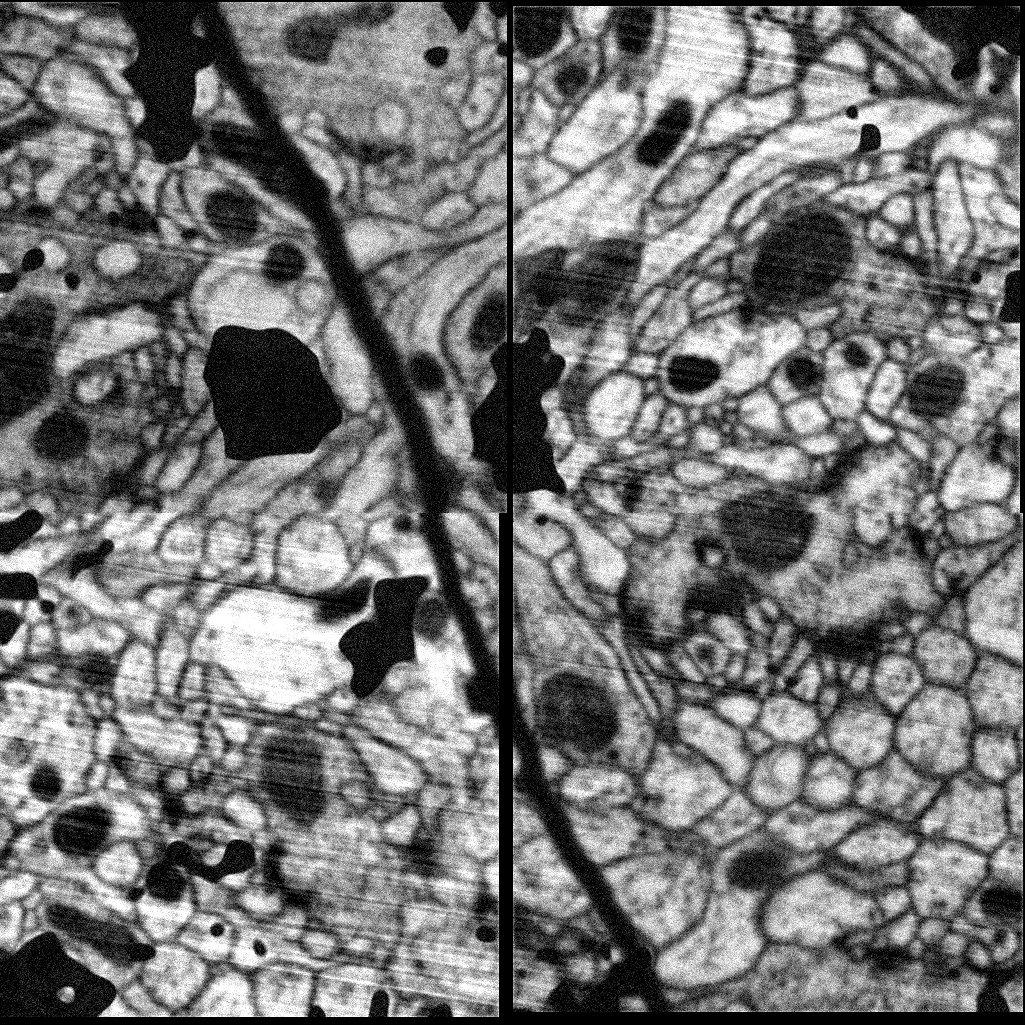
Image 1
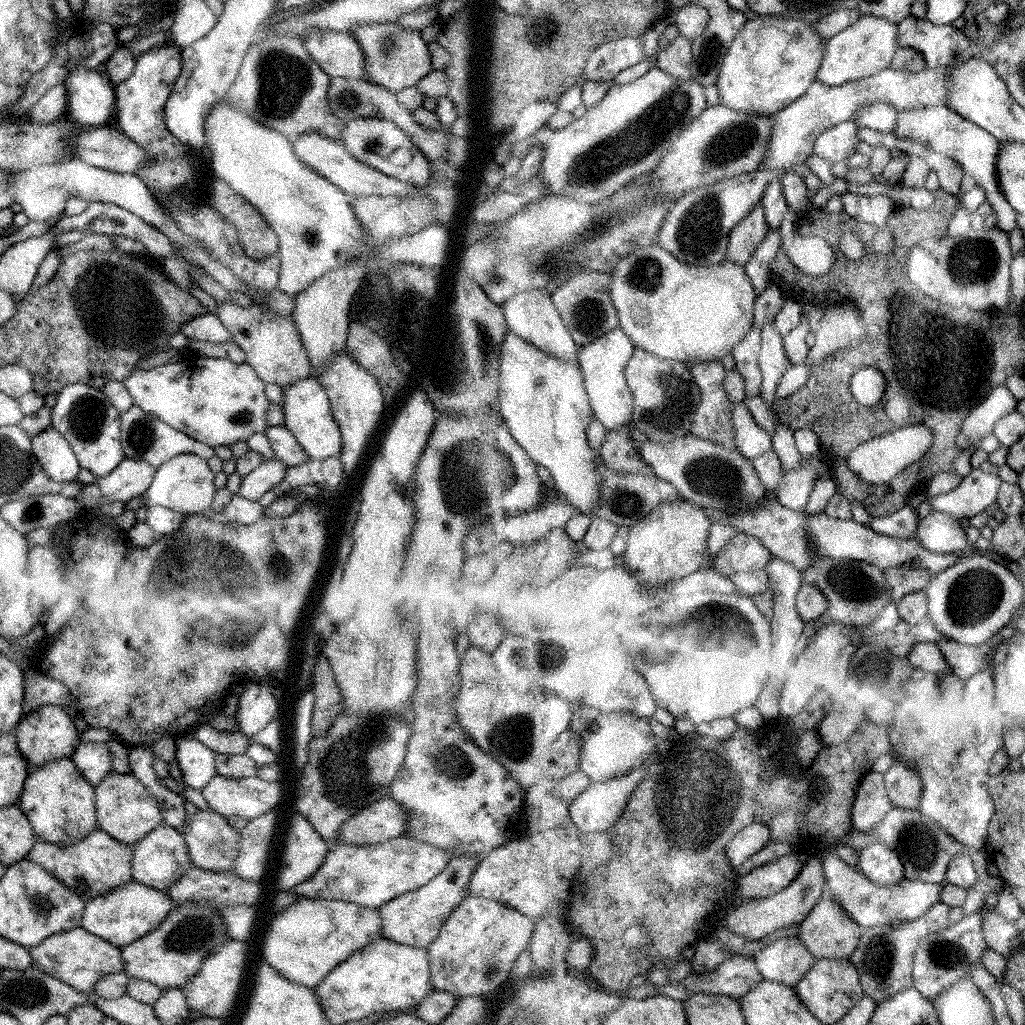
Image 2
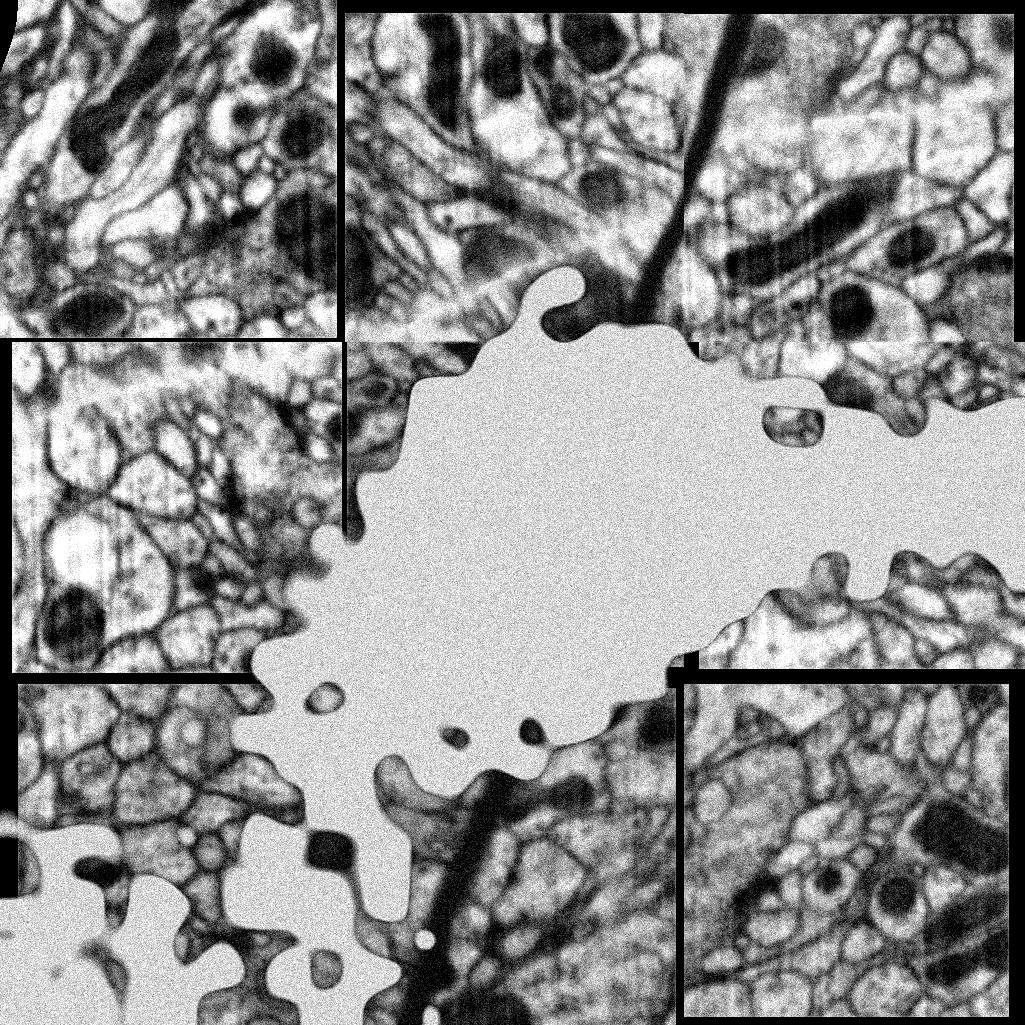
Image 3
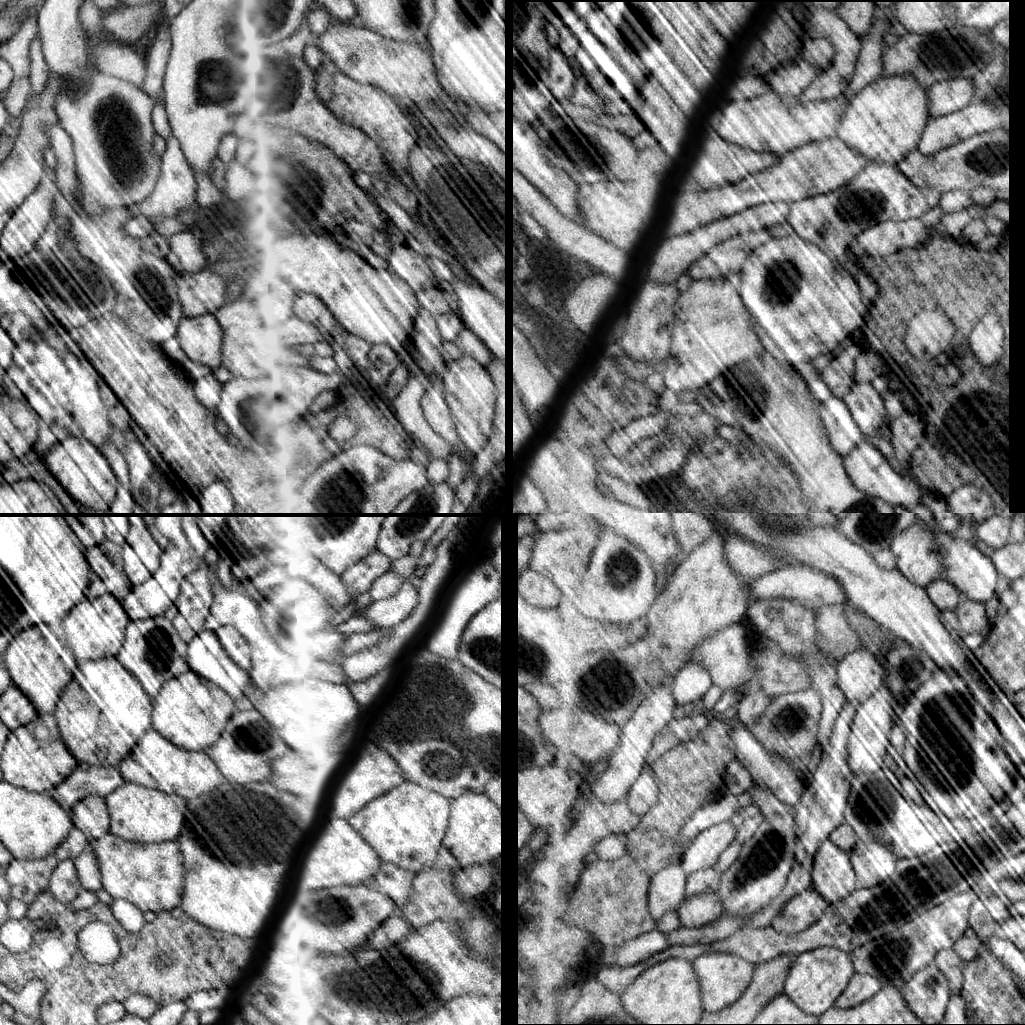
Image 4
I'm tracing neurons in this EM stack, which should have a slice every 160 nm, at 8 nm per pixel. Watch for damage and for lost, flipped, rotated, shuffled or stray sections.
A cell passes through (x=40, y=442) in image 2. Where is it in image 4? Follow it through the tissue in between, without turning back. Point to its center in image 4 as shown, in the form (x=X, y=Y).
(x=200, y=337)

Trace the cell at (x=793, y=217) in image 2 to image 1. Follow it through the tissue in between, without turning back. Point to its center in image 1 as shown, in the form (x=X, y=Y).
(x=116, y=263)

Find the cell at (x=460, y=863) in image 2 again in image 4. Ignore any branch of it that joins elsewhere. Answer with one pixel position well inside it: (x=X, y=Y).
(x=403, y=827)

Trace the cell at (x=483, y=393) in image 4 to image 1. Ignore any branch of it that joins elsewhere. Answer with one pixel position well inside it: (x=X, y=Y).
(x=611, y=409)

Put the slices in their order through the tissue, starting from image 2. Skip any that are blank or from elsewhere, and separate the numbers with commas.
2, 1, 3, 4

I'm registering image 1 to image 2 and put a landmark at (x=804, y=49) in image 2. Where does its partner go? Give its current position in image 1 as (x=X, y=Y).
(x=123, y=43)

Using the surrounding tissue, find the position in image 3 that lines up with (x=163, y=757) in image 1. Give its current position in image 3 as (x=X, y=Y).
(x=910, y=777)

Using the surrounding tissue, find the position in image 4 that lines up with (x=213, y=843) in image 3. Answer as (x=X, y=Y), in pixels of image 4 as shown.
(x=101, y=810)

